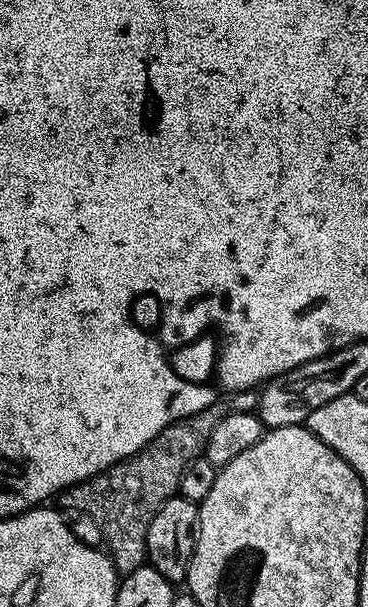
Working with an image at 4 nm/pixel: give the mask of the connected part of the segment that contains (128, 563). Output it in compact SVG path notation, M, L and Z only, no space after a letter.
M236 394L215 399L212 406L183 420L175 420L160 430L160 434L136 454L126 456L108 470L61 493L60 508L76 538L105 550L119 573L143 567L148 560L146 539L152 518L162 509L163 502L178 492L180 478L187 466L205 453L208 438L212 438L212 430L216 430L216 422L229 412L243 411L244 404L240 400Z

